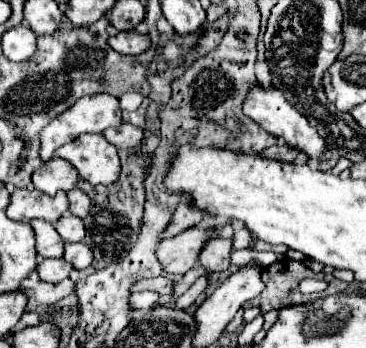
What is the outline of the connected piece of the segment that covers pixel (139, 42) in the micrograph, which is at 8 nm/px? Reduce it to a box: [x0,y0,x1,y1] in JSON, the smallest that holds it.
[109,31,151,55]

